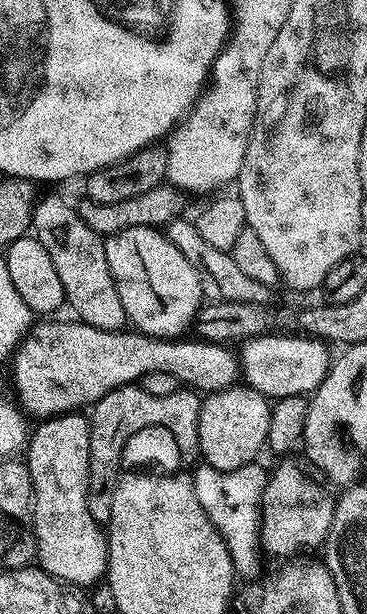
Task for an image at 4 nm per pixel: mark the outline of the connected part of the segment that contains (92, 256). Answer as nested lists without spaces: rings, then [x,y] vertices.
[[[59,194],[43,197],[36,203],[31,214],[31,230],[33,236],[49,252],[49,260],[53,260],[53,268],[57,268],[57,276],[61,280],[63,297],[66,305],[78,321],[89,324],[98,330],[122,330],[128,325],[125,308],[121,308],[121,296],[117,296],[117,288],[113,276],[109,272],[109,260],[105,260],[105,241],[78,212],[74,205],[70,206]]]

